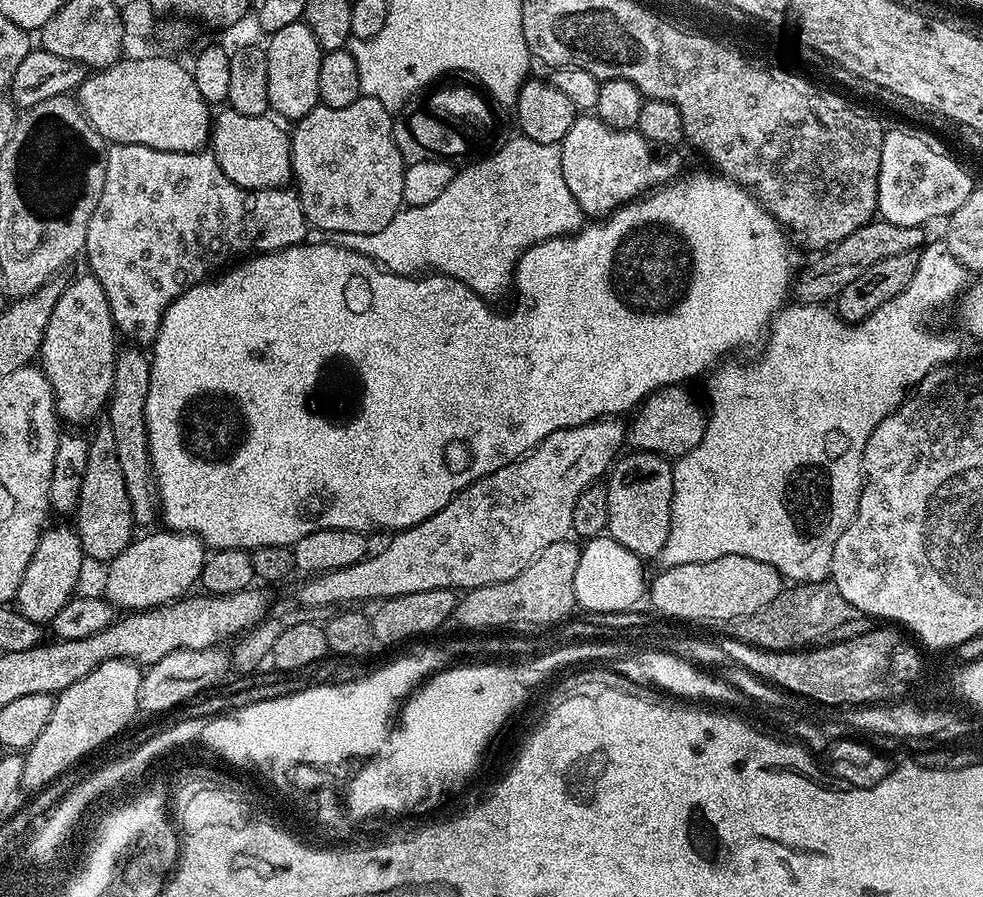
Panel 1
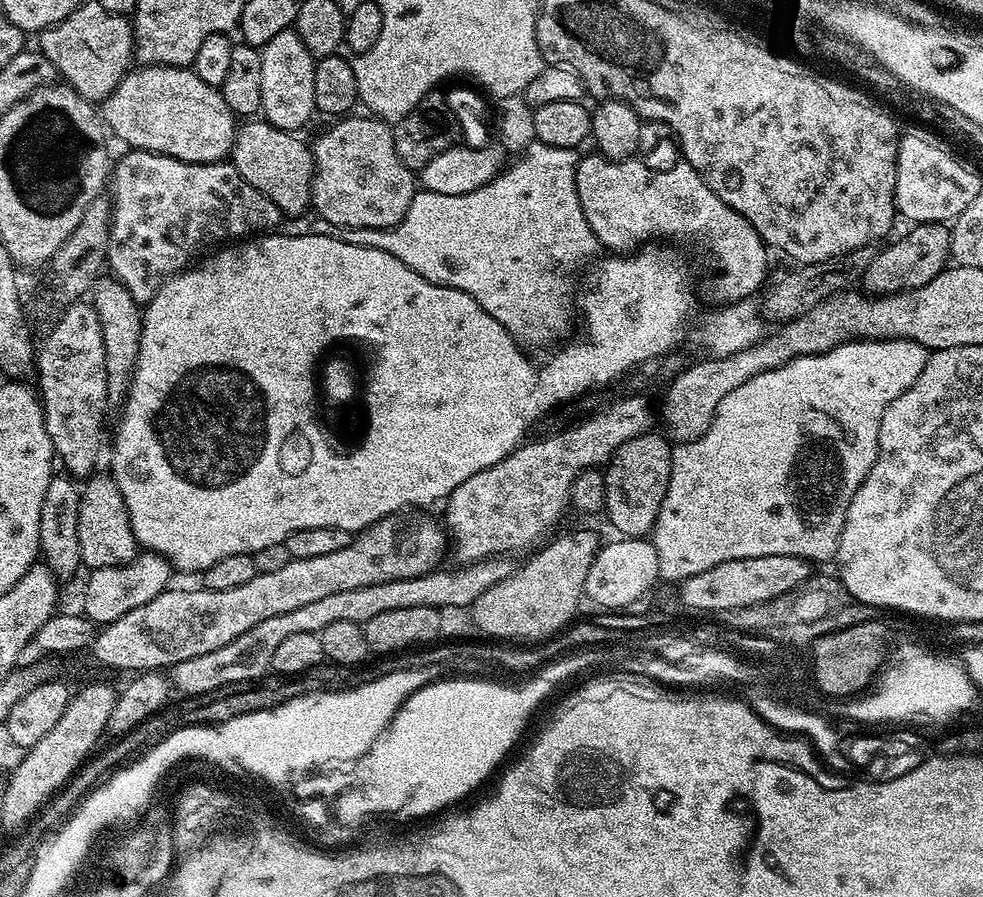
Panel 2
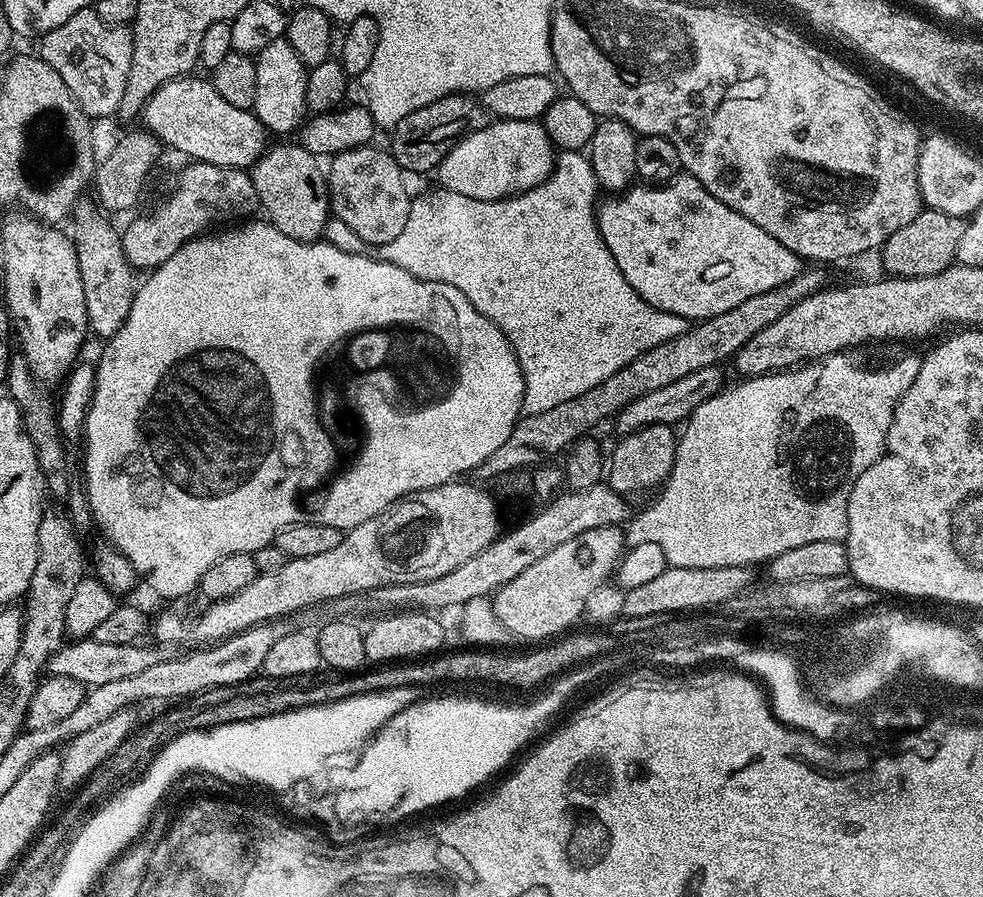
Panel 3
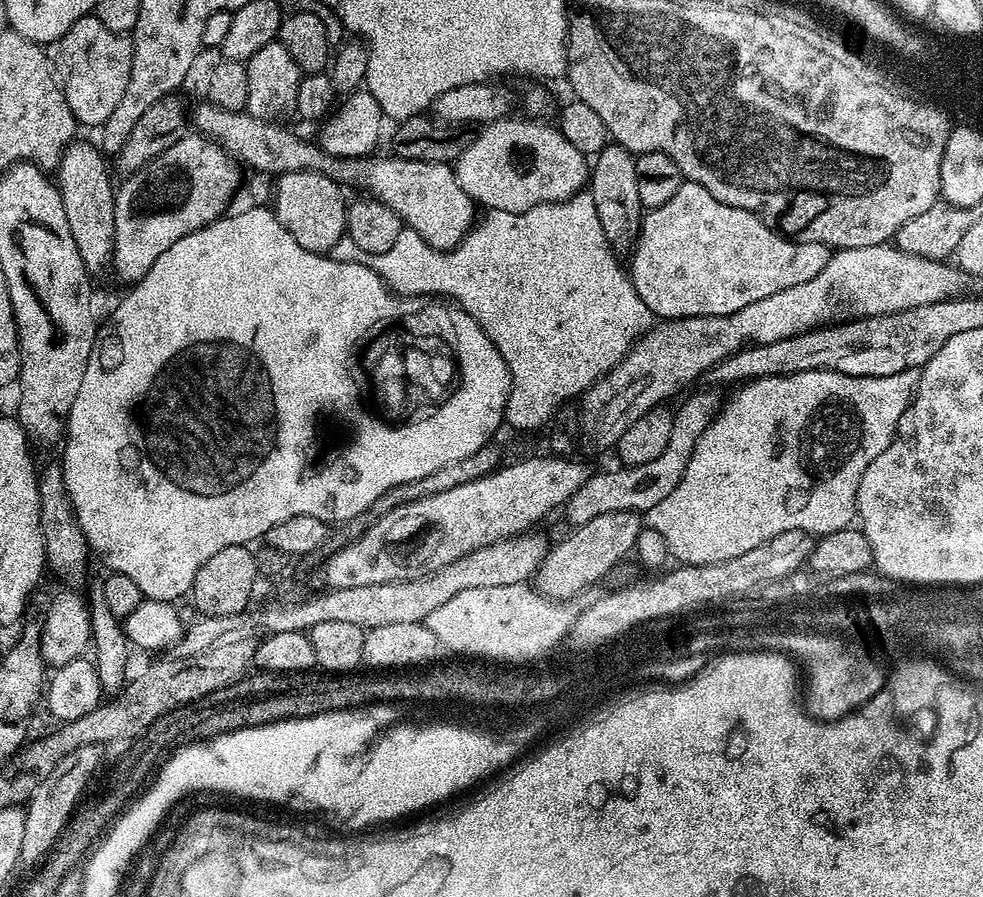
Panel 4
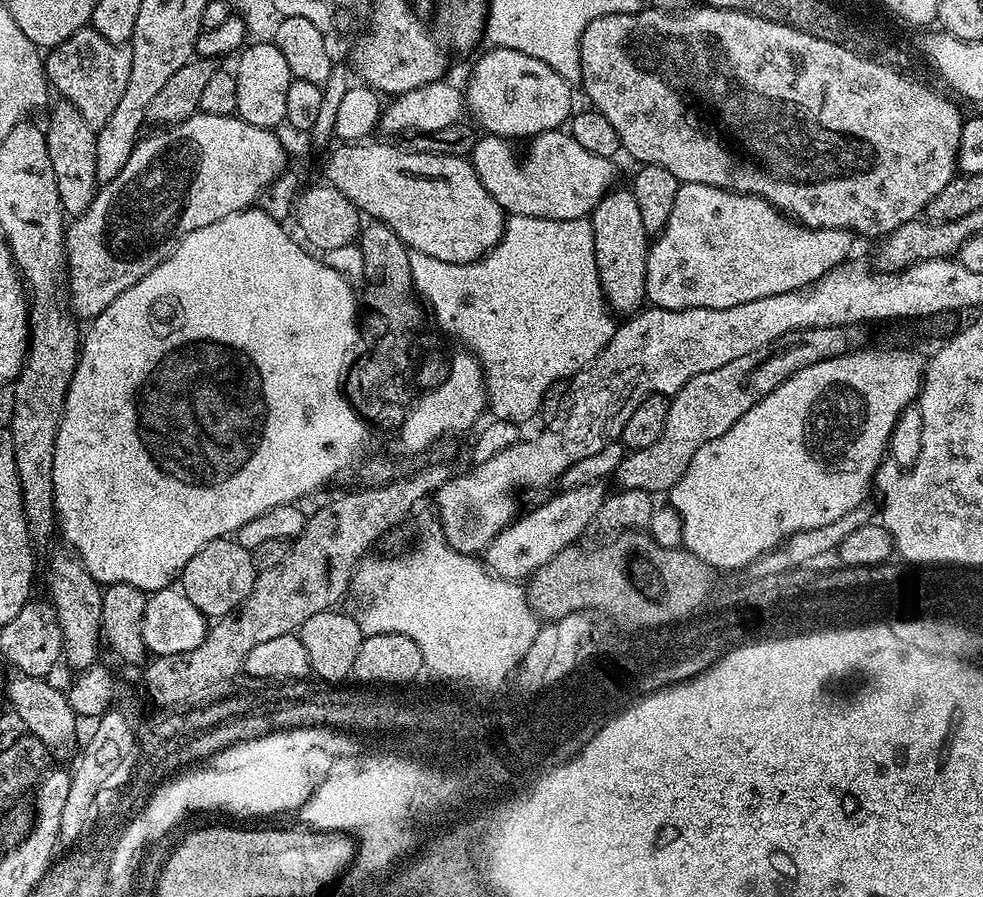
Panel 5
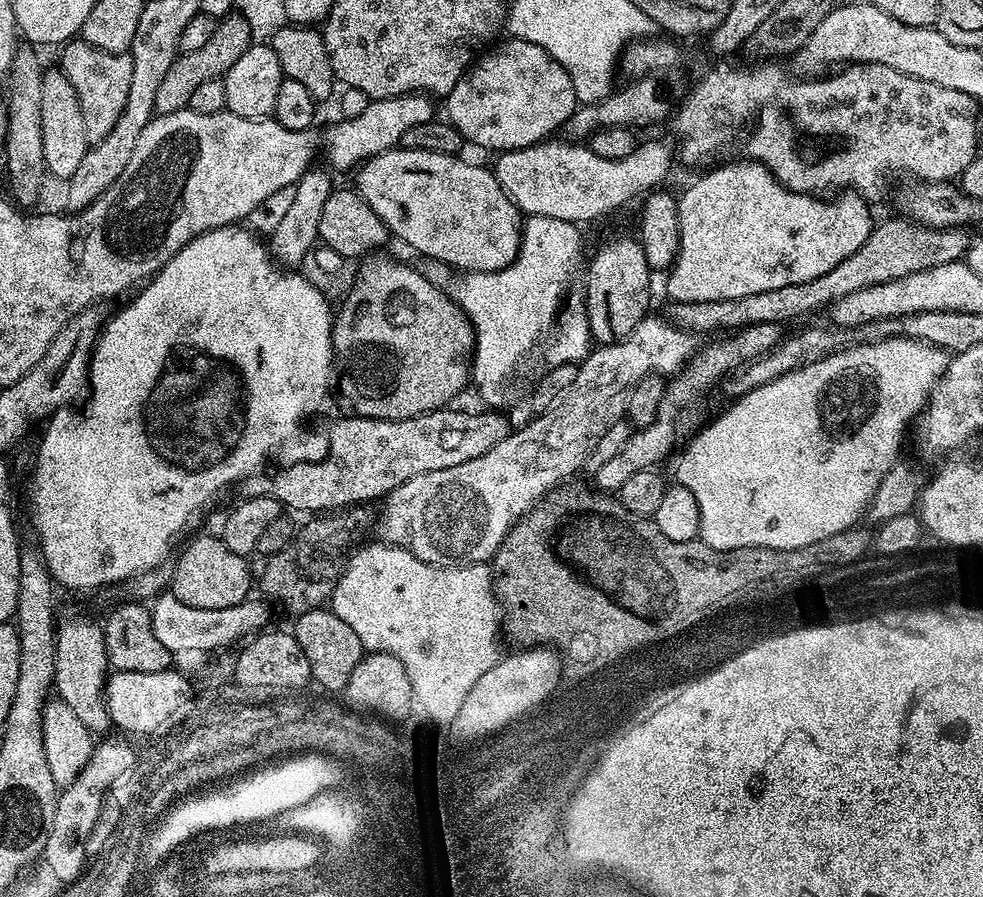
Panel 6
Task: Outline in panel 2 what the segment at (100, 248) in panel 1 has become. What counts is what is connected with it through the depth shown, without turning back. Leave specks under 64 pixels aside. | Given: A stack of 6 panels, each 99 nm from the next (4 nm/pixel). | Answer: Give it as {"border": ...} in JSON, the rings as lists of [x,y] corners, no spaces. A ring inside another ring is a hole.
{"border":[[[128,150],[125,151],[125,153],[125,156],[122,157],[121,160],[117,159],[115,163],[113,163],[110,173],[112,224],[108,227],[108,255],[106,257],[106,268],[111,275],[122,282],[122,286],[126,286],[128,293],[130,293],[133,299],[136,300],[136,303],[141,306],[147,305],[148,301],[154,298],[156,291],[159,290],[168,279],[176,275],[177,272],[184,271],[184,269],[189,267],[193,262],[199,261],[209,250],[216,250],[221,246],[227,245],[229,242],[240,242],[245,238],[252,238],[257,234],[268,234],[273,230],[279,229],[276,227],[279,226],[280,220],[282,221],[282,214],[278,210],[278,206],[274,206],[274,202],[270,202],[270,198],[266,198],[266,194],[254,190],[254,186],[250,186],[250,182],[246,182],[246,178],[242,178],[242,174],[238,174],[238,170],[230,162],[221,162],[218,164],[191,164],[190,162],[182,162],[178,158],[163,156],[157,152]]]}

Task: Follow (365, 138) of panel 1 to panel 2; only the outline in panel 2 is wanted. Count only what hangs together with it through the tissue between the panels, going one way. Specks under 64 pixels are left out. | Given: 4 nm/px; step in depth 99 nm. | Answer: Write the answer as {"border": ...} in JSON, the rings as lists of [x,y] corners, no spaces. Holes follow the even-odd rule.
{"border":[[[349,114],[343,118],[337,119],[320,137],[317,138],[316,144],[311,145],[312,149],[312,203],[311,207],[316,208],[315,215],[319,219],[326,222],[334,222],[334,226],[350,226],[351,228],[393,228],[398,222],[402,222],[402,218],[406,214],[406,210],[412,205],[412,199],[416,197],[418,191],[418,180],[414,175],[413,169],[407,168],[402,162],[402,158],[398,158],[398,154],[394,150],[394,138],[392,137],[392,128],[383,120],[376,119],[371,114],[363,114],[364,116],[356,116],[357,114]]]}

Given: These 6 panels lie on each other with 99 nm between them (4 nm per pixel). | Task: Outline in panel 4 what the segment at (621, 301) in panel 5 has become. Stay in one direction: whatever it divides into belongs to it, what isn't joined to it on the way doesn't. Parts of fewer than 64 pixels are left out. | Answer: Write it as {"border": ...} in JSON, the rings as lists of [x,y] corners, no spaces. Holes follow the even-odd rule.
{"border":[[[609,142],[597,152],[590,164],[590,191],[594,206],[598,210],[598,222],[612,243],[612,251],[617,254],[627,253],[633,247],[640,234],[642,205],[638,198],[638,174],[634,174],[636,165],[633,153],[627,152],[622,145]]]}

